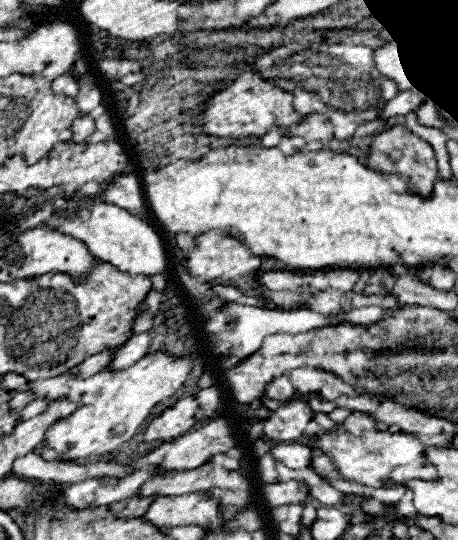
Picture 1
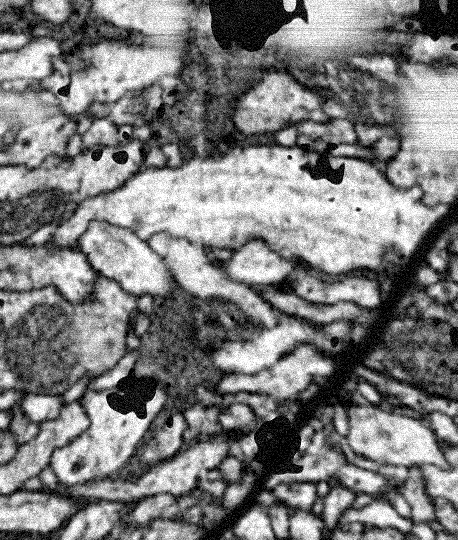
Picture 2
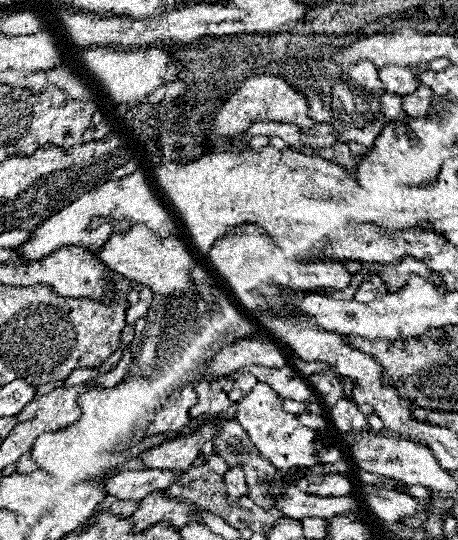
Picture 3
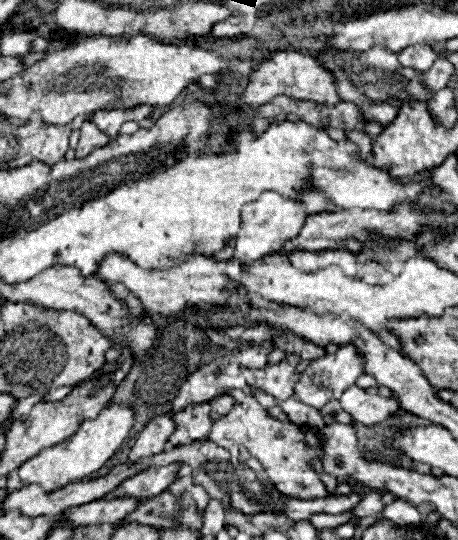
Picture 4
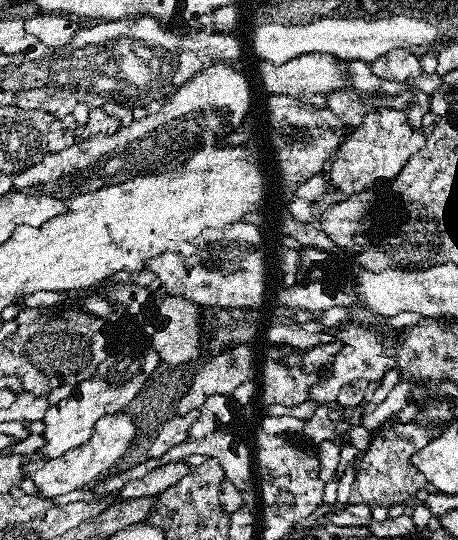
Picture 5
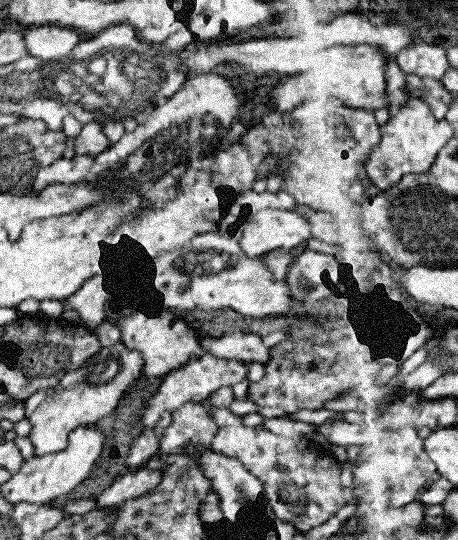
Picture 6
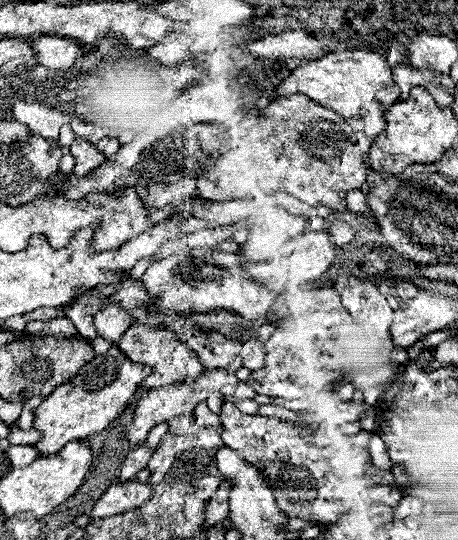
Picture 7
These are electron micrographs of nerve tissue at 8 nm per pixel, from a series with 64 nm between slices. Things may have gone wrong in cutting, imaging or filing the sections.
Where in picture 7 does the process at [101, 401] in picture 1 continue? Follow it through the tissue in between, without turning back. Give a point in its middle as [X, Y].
[43, 487]

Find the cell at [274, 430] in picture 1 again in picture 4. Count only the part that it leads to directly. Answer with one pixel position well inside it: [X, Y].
[325, 381]

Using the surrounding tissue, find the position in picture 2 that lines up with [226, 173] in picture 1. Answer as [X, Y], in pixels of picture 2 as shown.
[247, 176]

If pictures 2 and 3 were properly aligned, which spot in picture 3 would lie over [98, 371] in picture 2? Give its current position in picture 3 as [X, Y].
[93, 360]

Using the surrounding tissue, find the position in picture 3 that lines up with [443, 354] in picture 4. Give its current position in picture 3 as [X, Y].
[431, 369]

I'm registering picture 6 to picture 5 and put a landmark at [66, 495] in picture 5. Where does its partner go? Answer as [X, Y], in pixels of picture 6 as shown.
[46, 499]

